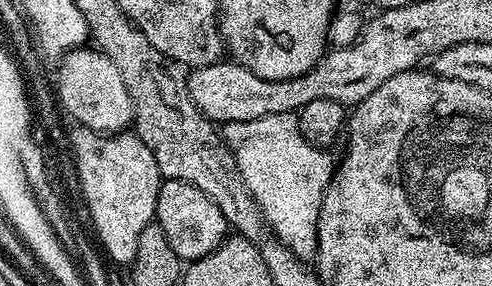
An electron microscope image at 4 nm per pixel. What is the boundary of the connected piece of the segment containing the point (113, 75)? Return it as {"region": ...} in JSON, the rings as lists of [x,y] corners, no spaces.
{"region":[[[77,49],[68,51],[59,60],[60,72],[54,75],[54,94],[62,111],[65,111],[81,127],[88,127],[92,131],[105,133],[124,133],[133,126],[134,116],[130,93],[126,93],[126,84],[122,81],[122,73],[112,64],[110,57],[106,57],[99,49]]]}

